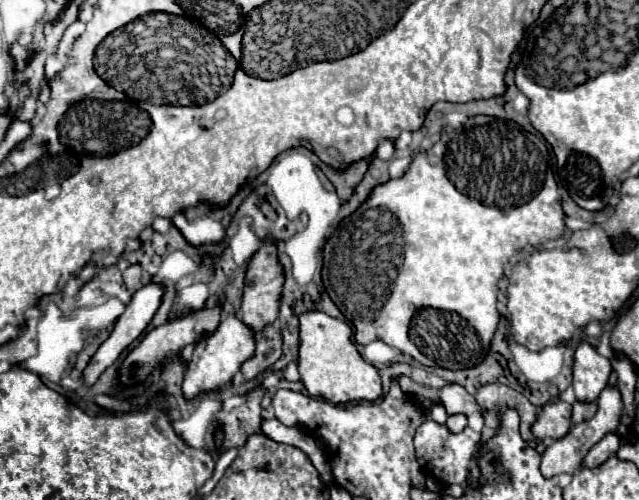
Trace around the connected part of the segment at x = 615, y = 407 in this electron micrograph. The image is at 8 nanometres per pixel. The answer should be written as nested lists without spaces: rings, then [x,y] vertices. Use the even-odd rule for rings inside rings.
[[[605,387],[597,399],[597,407],[599,411],[595,413],[593,419],[589,419],[587,423],[579,423],[579,425],[573,425],[571,431],[563,437],[563,439],[557,439],[553,441],[547,451],[543,453],[543,461],[541,461],[541,473],[549,479],[553,475],[561,475],[561,473],[569,473],[569,475],[575,475],[583,465],[583,457],[589,453],[589,449],[599,443],[607,433],[613,433],[619,423],[621,423],[621,411],[623,411],[623,401],[621,401],[621,395],[619,395],[619,389],[617,387]]]

